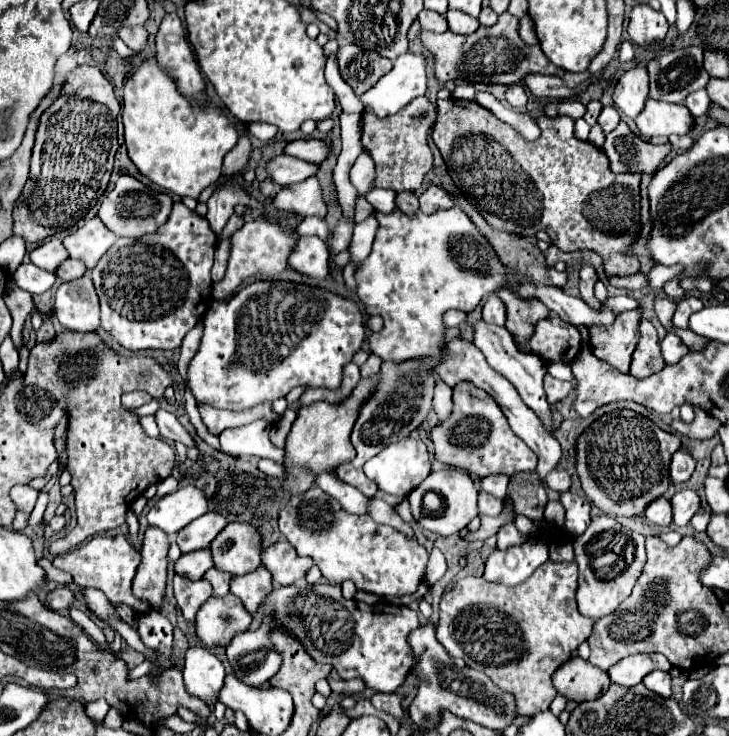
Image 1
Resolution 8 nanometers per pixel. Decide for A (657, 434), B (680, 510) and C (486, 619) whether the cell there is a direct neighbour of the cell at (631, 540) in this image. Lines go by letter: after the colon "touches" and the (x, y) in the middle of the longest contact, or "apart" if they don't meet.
A: touches (608, 515)
B: apart
C: touches (576, 594)

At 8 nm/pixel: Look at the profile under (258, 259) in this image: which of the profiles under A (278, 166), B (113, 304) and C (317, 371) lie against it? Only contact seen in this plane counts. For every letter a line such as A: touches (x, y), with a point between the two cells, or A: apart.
A: apart
B: touches (211, 291)
C: touches (243, 284)

